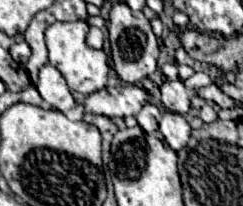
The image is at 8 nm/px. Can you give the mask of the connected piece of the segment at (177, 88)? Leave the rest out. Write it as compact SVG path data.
M174 80L174 82L164 82L160 86L162 90L162 104L176 114L186 114L190 110L190 94L184 86L182 80Z

